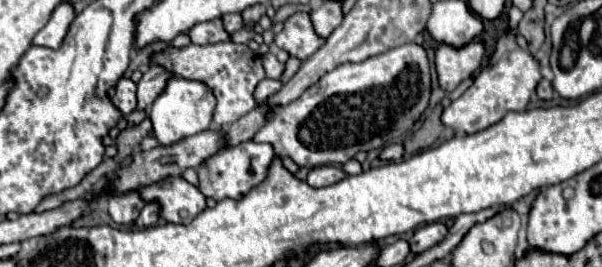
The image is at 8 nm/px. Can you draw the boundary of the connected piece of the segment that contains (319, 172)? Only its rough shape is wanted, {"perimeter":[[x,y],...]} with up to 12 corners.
{"perimeter":[[336,166],[310,170],[308,184],[314,188],[342,180],[346,172]]}

